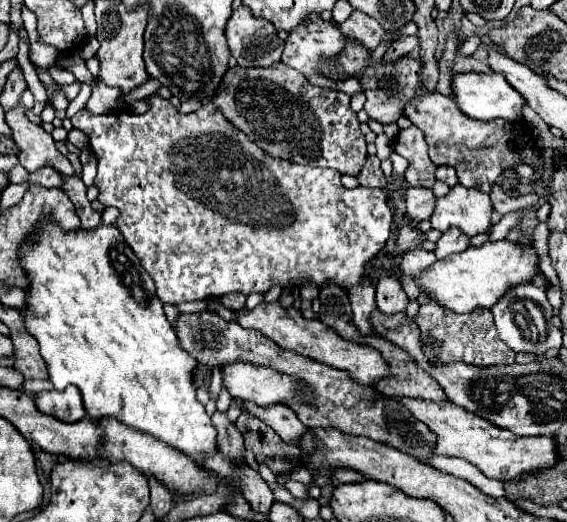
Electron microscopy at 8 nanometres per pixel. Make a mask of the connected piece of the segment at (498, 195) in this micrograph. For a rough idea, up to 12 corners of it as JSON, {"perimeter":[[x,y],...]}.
{"perimeter":[[499,185],[489,193],[497,213],[505,215],[537,205],[539,197],[507,195]]}

